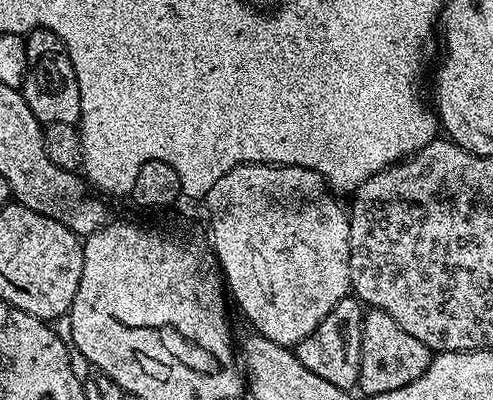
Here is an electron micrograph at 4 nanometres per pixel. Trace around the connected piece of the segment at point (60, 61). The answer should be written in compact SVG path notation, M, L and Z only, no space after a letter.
M45 27L29 30L24 44L26 45L26 77L22 94L26 105L30 105L30 113L34 113L34 117L42 125L79 124L80 90L78 77L74 73L74 65L70 61L68 46L53 31Z

